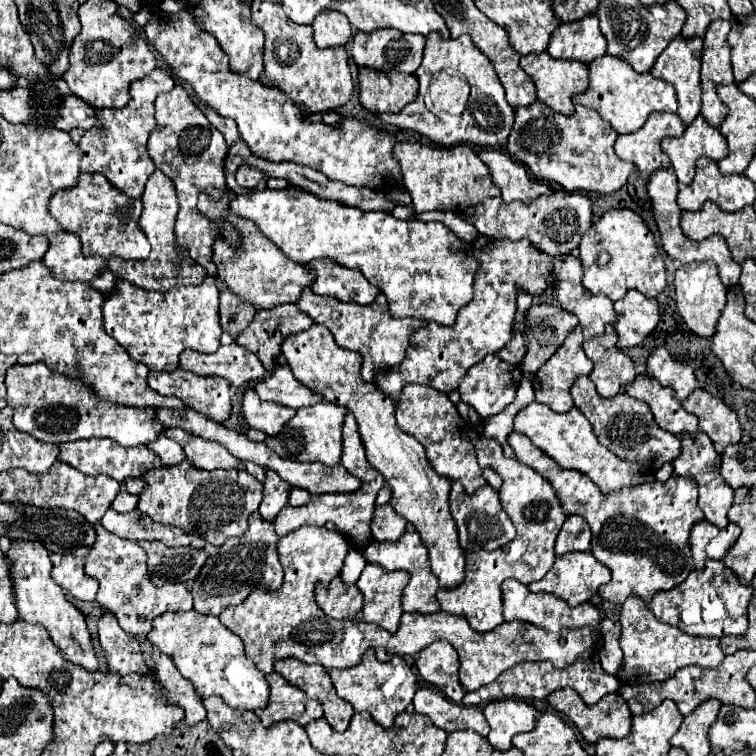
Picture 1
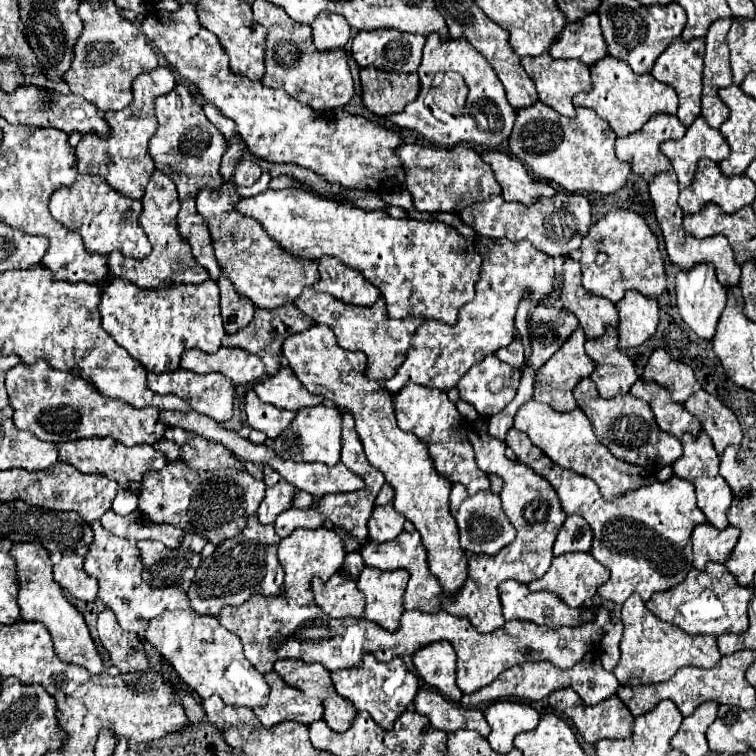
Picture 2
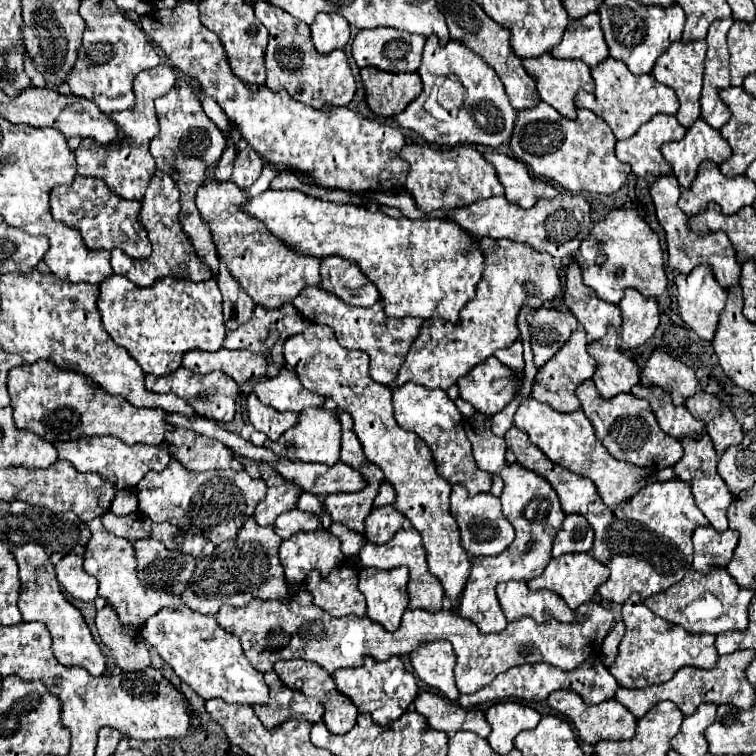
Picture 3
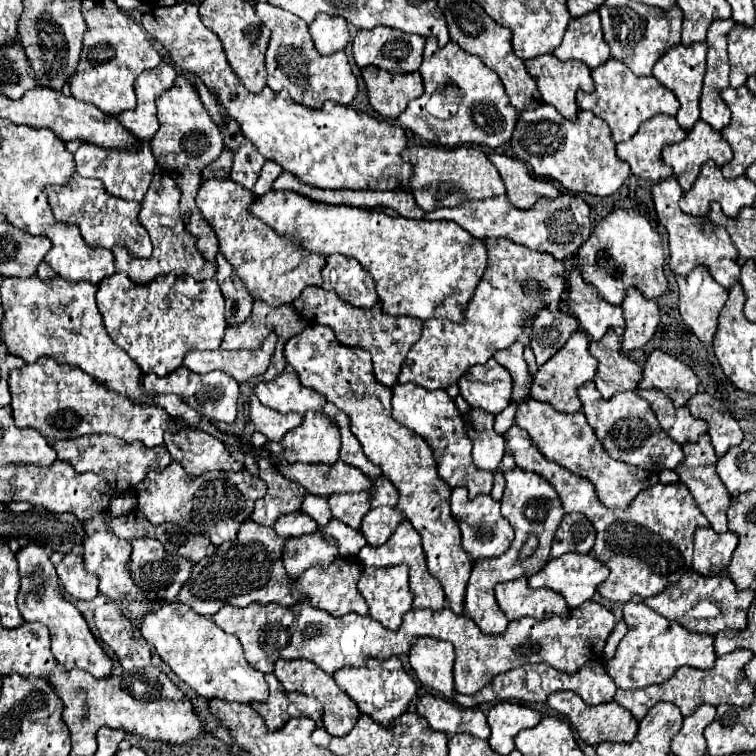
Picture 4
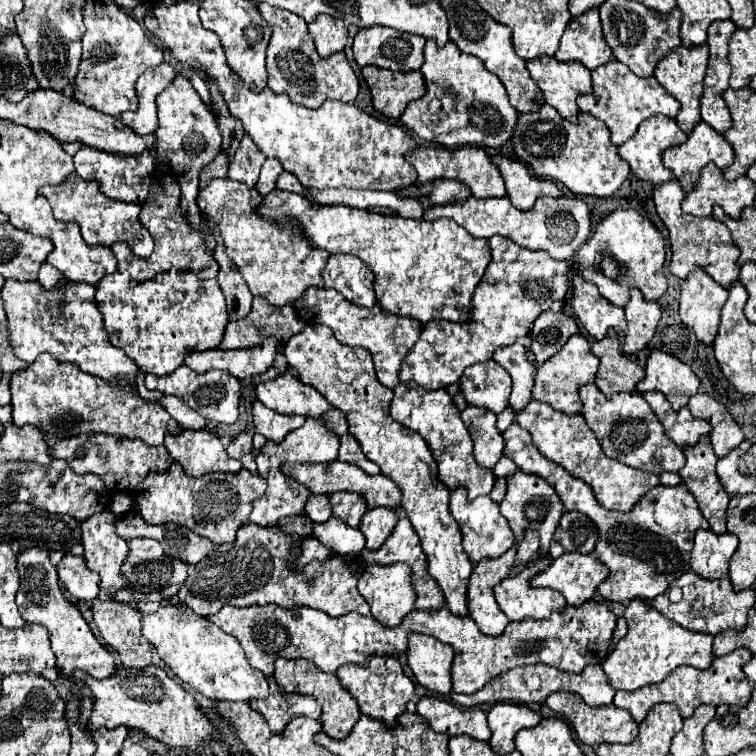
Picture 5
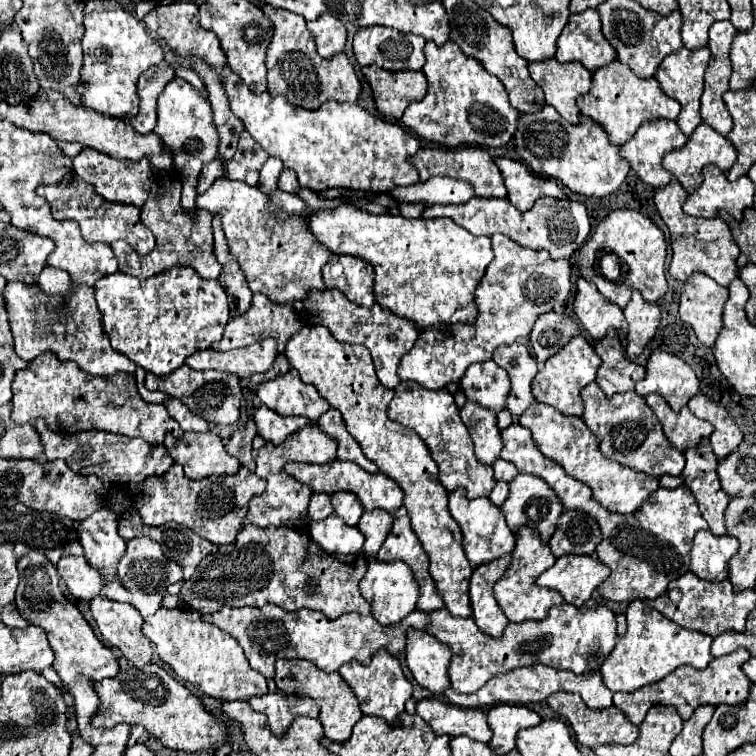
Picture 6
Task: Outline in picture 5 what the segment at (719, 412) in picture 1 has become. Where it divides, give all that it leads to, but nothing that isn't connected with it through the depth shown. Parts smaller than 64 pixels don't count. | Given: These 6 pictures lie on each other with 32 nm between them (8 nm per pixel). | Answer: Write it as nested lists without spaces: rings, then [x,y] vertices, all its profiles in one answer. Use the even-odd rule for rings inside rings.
[[[708,394],[692,396],[688,402],[688,408],[692,416],[712,424],[710,440],[718,458],[724,458],[730,450],[738,448],[738,444],[744,440],[744,434],[740,426],[734,422],[734,418],[730,416],[730,412]]]

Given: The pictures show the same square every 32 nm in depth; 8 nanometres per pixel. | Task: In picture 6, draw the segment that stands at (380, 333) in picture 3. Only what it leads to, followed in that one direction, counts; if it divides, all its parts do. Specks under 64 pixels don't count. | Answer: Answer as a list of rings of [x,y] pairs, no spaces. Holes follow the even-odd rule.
[[[336,288],[324,292],[310,292],[308,298],[296,302],[296,312],[300,320],[306,320],[308,324],[326,326],[338,342],[364,344],[372,354],[372,362],[380,384],[386,388],[394,388],[396,384],[400,384],[400,378],[396,374],[400,358],[404,356],[404,352],[408,352],[408,348],[412,348],[412,344],[418,338],[418,332],[412,328],[412,324],[408,324],[408,320],[400,320],[400,316],[376,314],[376,308],[356,306]]]

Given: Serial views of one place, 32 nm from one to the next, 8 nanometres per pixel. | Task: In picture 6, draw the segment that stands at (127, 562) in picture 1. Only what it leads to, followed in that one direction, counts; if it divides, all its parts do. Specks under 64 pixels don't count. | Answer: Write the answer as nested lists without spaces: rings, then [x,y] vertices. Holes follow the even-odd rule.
[[[104,506],[78,522],[78,540],[86,560],[102,572],[104,582],[116,582],[116,564],[124,554],[124,540],[118,536],[118,514]]]

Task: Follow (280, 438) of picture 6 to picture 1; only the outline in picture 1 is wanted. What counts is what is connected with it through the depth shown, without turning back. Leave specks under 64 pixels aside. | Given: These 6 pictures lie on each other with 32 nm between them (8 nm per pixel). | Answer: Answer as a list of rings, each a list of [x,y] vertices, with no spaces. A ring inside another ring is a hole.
[[[248,388],[244,392],[242,410],[244,410],[246,422],[248,422],[250,428],[262,430],[262,432],[266,432],[270,436],[276,436],[288,424],[288,420],[296,414],[290,408],[280,408],[280,404],[262,402],[252,388]]]

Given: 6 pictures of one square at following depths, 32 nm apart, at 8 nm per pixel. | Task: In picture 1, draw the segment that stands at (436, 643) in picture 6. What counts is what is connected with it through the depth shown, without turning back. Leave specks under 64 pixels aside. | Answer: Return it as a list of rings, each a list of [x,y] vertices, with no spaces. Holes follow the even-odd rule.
[[[432,642],[416,654],[416,668],[428,684],[440,688],[440,692],[452,702],[464,698],[466,692],[458,682],[458,656],[448,642]]]

